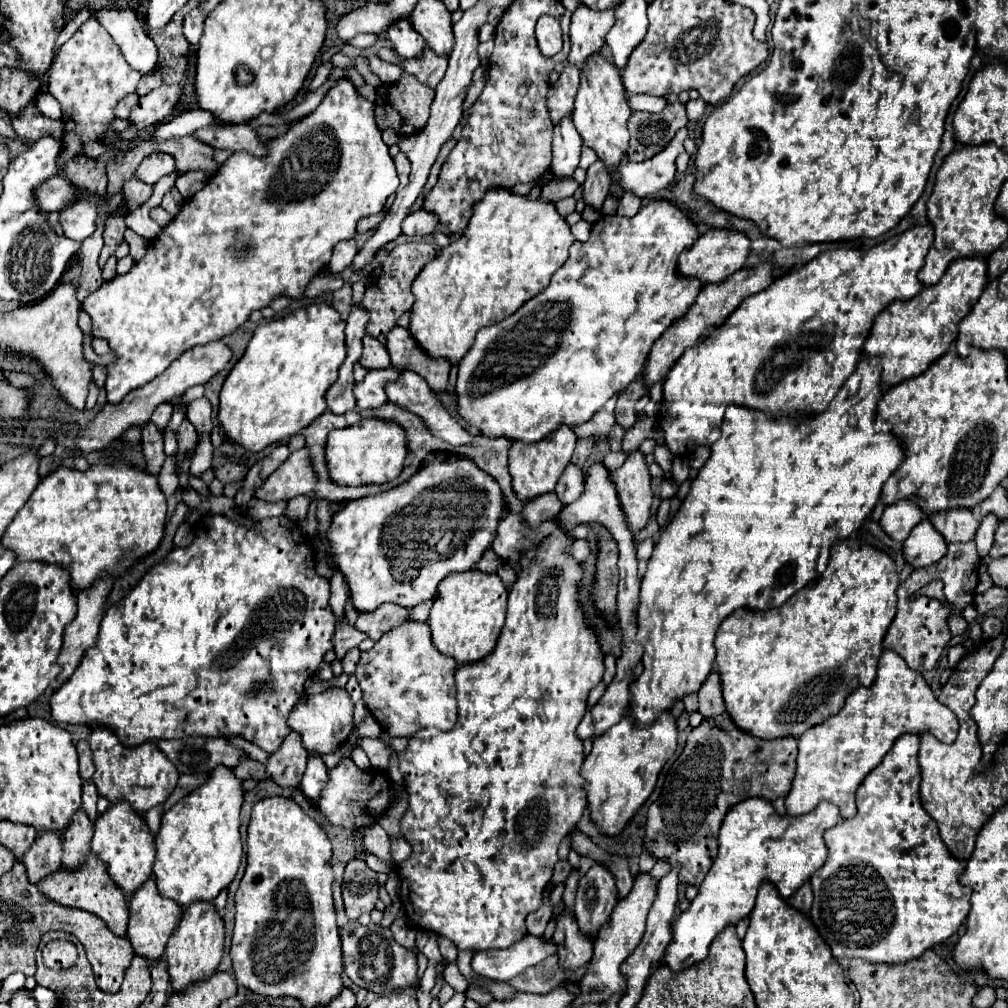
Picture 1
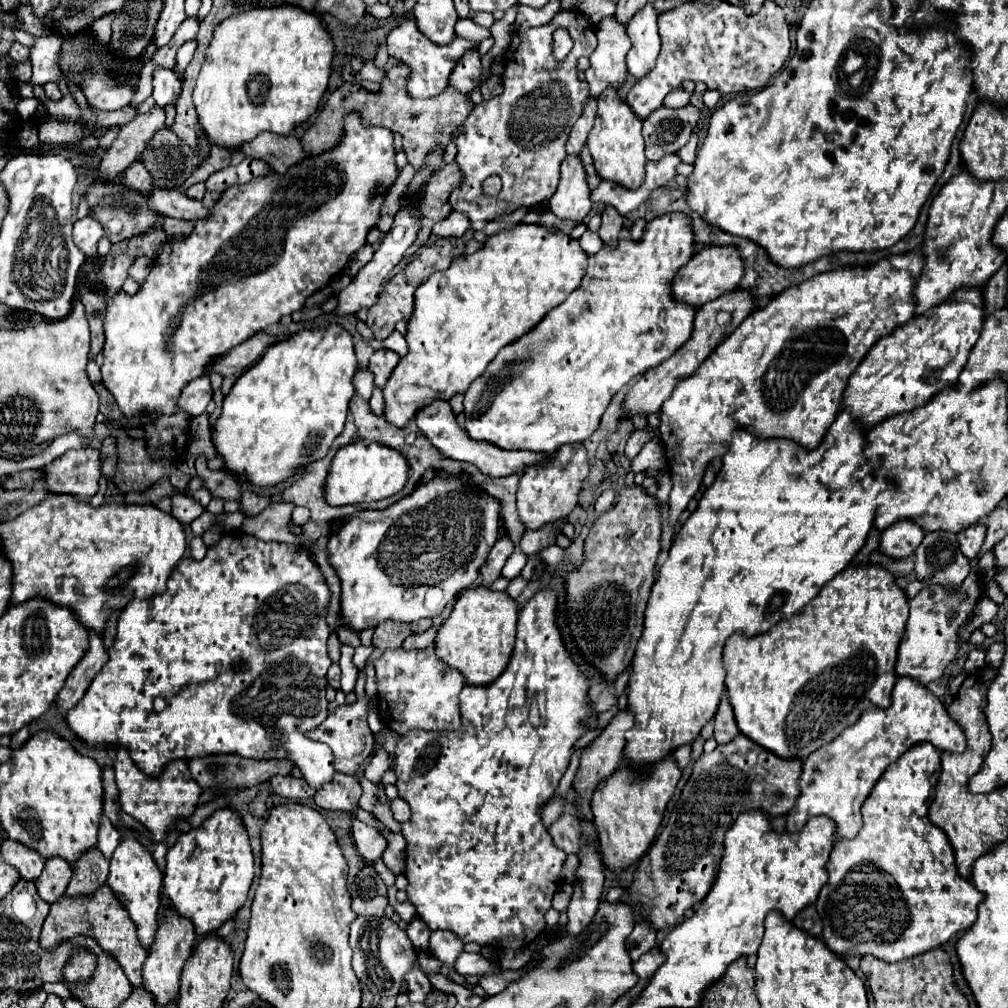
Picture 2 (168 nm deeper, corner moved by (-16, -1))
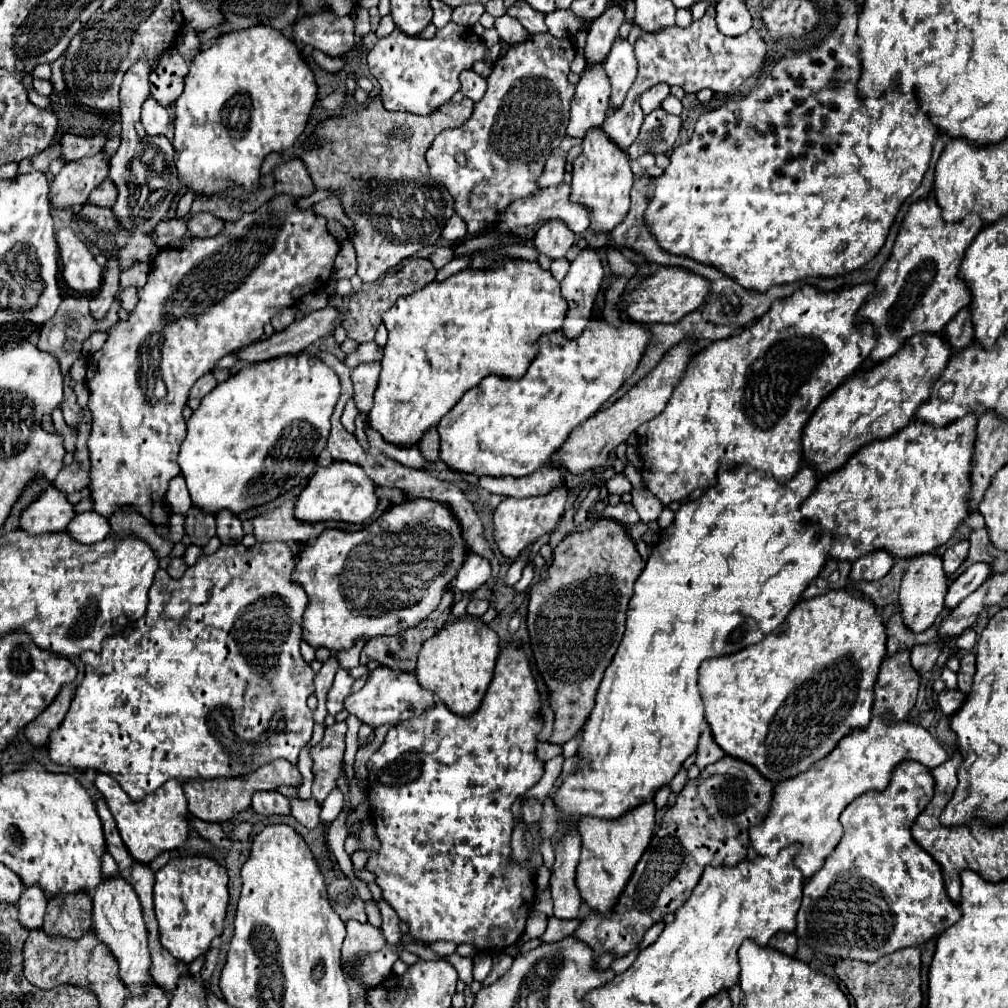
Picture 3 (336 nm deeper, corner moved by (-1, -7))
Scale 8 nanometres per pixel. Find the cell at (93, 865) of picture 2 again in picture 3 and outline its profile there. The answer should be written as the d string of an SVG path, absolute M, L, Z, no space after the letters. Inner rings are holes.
M57 895L45 913L43 931L49 937L79 939L91 929L93 905L89 895Z

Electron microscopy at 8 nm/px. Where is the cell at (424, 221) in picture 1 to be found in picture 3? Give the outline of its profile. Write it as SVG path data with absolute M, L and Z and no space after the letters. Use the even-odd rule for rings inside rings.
M453 215L451 221L445 225L443 239L461 241L461 239L465 239L465 235L467 235L467 225L465 225L465 221L463 221L459 215Z

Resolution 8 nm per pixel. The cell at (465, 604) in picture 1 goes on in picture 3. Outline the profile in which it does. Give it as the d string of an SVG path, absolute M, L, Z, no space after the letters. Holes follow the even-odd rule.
M461 617L423 643L419 651L419 667L415 675L423 689L433 691L455 715L471 715L479 709L485 691L493 679L493 669L499 655L499 637L483 625L479 617Z

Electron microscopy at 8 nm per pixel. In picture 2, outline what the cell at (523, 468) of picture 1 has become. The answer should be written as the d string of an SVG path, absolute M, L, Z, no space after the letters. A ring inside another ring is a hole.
M582 443L562 445L554 455L548 455L544 463L530 465L520 477L518 487L518 513L526 529L538 529L544 523L570 515L570 511L578 505L578 493L582 489L582 481L588 477L588 471L586 449Z

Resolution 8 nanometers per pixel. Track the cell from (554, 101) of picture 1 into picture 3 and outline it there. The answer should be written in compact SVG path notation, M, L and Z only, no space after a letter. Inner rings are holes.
M565 137L561 141L561 145L553 151L553 155L545 161L545 169L539 177L539 187L551 187L551 185L557 185L563 181L563 173L565 173L565 157L567 157L567 151L573 147L573 145L579 145L581 141L577 139L569 139Z

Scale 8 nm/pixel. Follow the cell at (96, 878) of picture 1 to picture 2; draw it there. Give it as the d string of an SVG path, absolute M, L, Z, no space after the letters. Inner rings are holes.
M100 885L96 889L96 893L92 893L88 897L62 895L56 903L52 903L50 915L46 917L42 933L40 933L40 945L44 949L52 949L62 939L70 939L70 937L74 937L78 933L98 939L102 949L106 949L114 957L118 957L122 969L126 971L126 977L132 981L134 987L138 987L142 983L142 975L140 973L142 973L142 963L144 963L148 951L138 941L136 923L130 919L130 915L126 913L124 905L120 903L120 899L116 899L116 895L110 889L110 885Z

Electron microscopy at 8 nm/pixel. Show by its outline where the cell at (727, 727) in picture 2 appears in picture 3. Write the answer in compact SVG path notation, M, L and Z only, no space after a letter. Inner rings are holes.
M705 729L705 731L701 733L701 739L699 739L697 763L695 763L695 765L697 765L699 769L705 769L707 765L719 761L723 755L725 755L725 753L721 751L721 747L719 747L719 745L713 741L713 737L711 737L711 731Z

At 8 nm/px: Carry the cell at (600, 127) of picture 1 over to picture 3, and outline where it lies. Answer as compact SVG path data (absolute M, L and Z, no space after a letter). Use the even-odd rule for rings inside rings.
M601 129L593 131L589 139L583 139L583 153L573 161L573 181L569 199L591 211L589 229L593 233L611 233L629 213L629 191L633 185L633 173L629 169L629 157L605 135Z

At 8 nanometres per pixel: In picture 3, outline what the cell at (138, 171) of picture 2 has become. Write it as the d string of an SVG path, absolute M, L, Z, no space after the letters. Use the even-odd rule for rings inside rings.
M105 179L91 195L89 195L89 201L91 205L97 205L97 207L111 207L113 205L113 199L117 199L117 189L113 187L113 181L111 179Z

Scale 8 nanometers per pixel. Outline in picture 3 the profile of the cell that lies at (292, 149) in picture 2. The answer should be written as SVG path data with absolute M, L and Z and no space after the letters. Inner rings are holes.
M291 159L275 169L275 189L279 195L289 195L295 199L309 197L315 191L315 185L301 159Z

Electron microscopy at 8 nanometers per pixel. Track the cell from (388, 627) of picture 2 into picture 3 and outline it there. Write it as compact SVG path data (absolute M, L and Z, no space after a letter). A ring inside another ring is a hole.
M425 619L413 631L405 631L401 635L395 635L393 639L369 639L361 653L361 665L377 661L393 671L415 671L421 645L435 633L437 623L433 619Z

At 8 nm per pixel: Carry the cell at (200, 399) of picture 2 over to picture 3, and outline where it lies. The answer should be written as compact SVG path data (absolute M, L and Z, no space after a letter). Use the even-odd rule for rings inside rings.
M207 373L207 375L203 375L193 387L191 387L191 397L205 397L207 393L211 393L213 389L217 387L217 381L215 381L215 377L213 377L213 373Z

